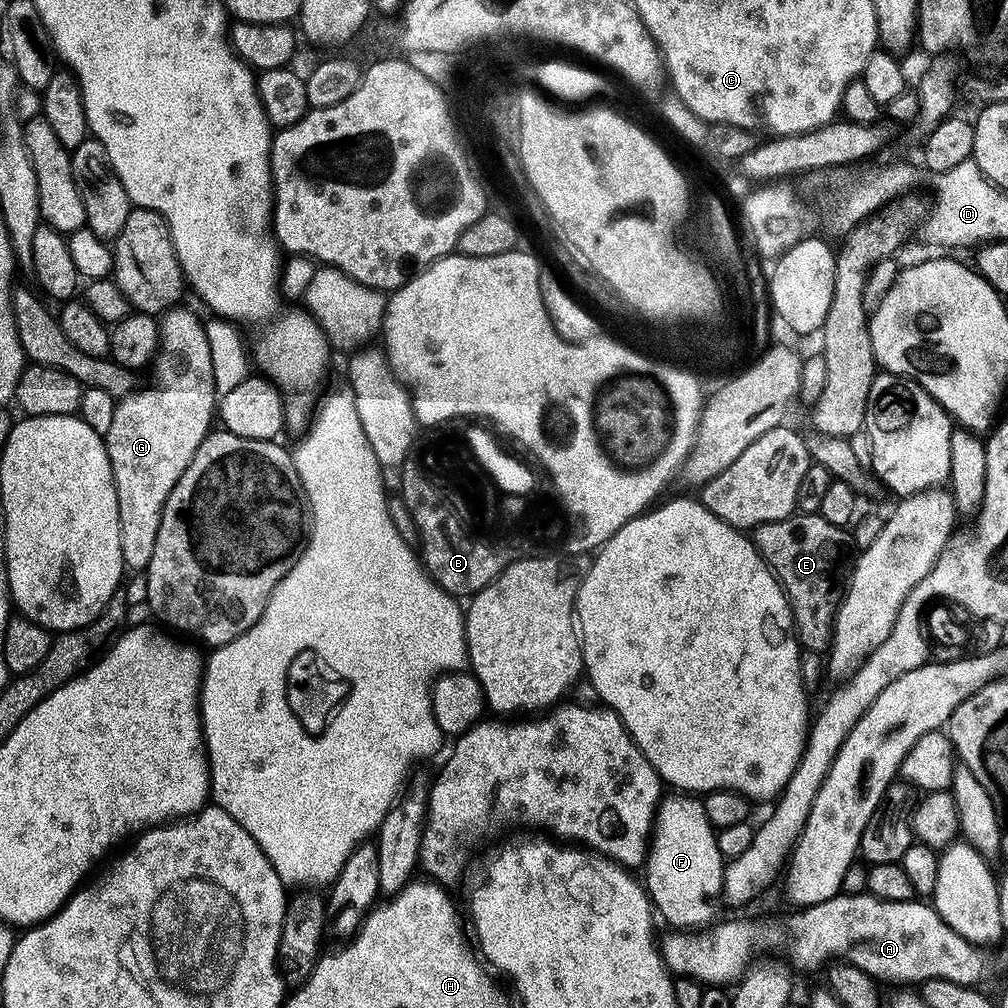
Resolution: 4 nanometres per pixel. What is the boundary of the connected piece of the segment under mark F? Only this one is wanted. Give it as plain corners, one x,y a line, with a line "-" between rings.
692,794
672,795
676,796
665,795
656,808
656,819
652,822
652,838
648,846
648,858
646,861
648,873
642,876
642,883
648,893
648,899
652,901
653,909
658,913
659,919
661,916
666,923
672,924
668,926
676,930
704,930
717,919
716,911
719,910
720,904
722,905
722,897
724,894
724,866
726,861
722,853
718,850
718,842
716,841
717,829
713,828
710,818
706,818
703,799
697,798

